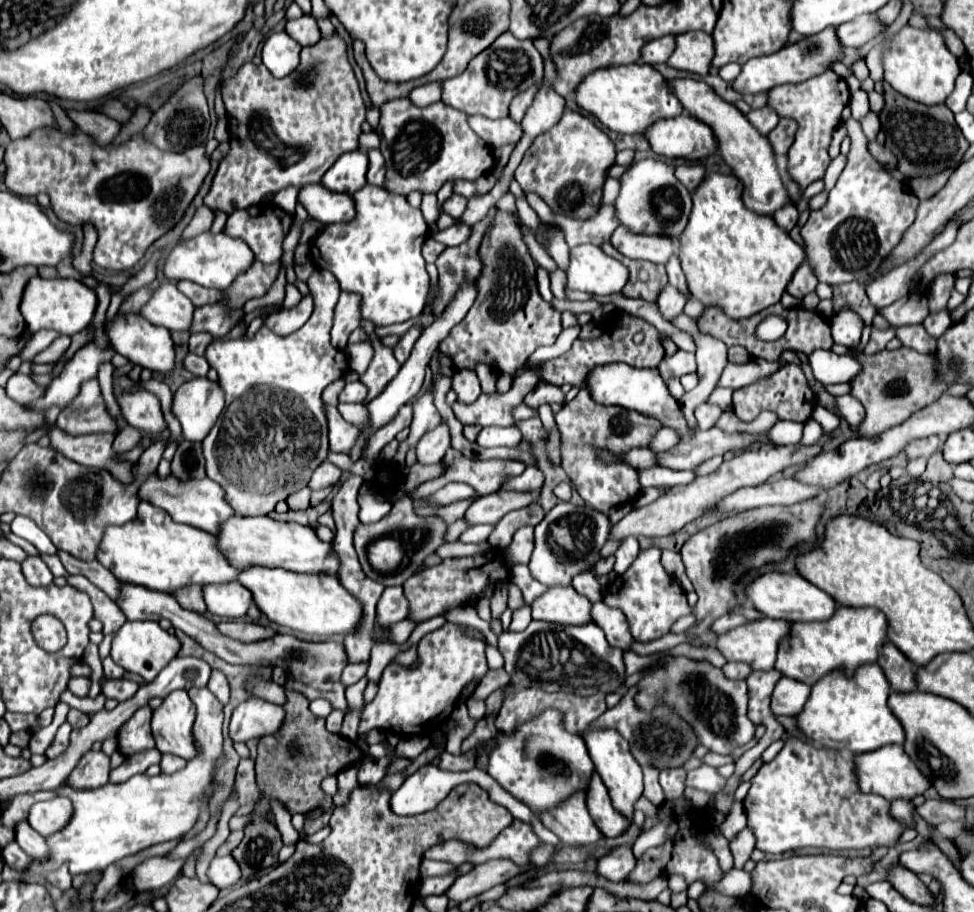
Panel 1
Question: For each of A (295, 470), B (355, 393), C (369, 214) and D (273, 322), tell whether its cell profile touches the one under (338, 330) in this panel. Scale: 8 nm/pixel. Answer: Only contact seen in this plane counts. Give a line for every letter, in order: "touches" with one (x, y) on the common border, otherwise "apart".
A: touches (331, 325)
B: apart
C: touches (359, 300)
D: apart

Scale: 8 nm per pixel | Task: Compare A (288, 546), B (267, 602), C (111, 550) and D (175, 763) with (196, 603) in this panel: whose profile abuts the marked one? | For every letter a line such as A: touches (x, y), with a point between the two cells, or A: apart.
A: apart
B: apart
C: touches (188, 585)
D: apart

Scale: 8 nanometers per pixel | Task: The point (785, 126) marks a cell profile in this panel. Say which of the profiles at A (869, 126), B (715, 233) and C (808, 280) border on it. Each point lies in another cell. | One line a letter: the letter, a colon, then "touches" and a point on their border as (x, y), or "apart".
A: apart
B: apart
C: apart

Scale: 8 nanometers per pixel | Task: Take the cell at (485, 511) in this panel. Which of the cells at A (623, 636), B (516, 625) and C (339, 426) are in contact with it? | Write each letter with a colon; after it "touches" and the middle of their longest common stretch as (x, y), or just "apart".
A: apart
B: apart
C: apart

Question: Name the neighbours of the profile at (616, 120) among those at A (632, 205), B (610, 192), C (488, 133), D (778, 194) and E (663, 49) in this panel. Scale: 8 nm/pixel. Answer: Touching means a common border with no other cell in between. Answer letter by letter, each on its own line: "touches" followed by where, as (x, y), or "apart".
A: apart
B: apart
C: apart
D: touches (676, 96)
E: touches (646, 63)

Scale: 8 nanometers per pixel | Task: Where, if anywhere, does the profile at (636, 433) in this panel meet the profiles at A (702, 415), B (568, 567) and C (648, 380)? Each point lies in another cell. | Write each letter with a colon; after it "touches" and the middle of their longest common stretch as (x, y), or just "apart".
A: apart
B: touches (596, 509)
C: touches (623, 407)

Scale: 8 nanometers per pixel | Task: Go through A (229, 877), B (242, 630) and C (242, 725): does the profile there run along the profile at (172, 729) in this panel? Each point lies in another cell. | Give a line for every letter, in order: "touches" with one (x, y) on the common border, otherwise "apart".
A: apart
B: apart
C: apart

